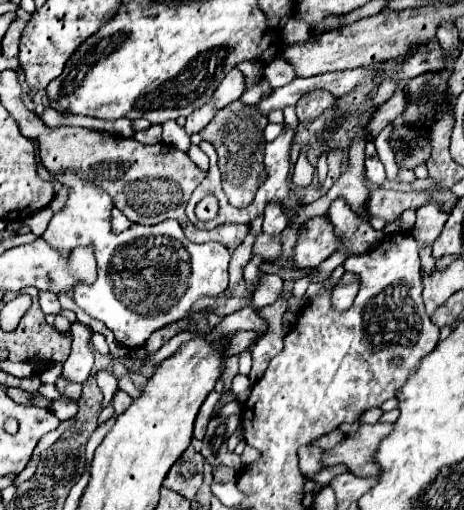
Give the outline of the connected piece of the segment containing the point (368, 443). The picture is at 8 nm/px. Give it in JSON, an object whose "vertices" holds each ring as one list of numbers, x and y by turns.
{"vertices":[[392,422,380,424,360,424,356,434,346,436,342,444,322,454,324,466,332,464,346,464,348,472,356,476,380,476,380,466,374,462,376,448,380,446,382,438,392,432]]}

